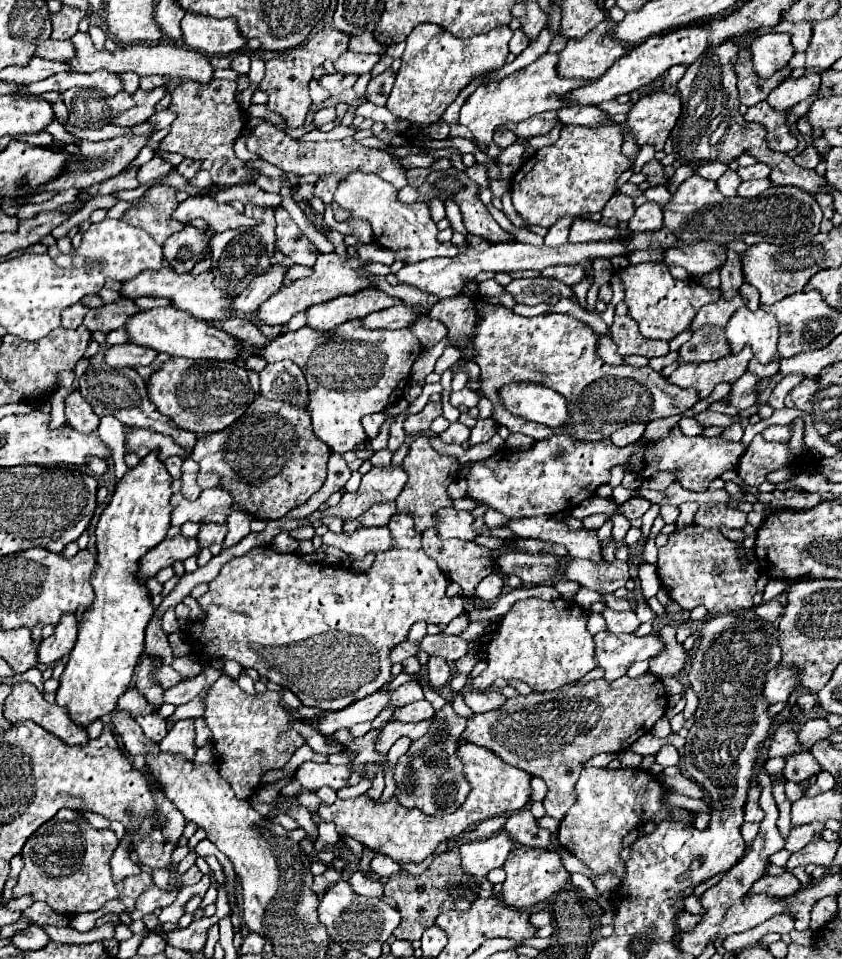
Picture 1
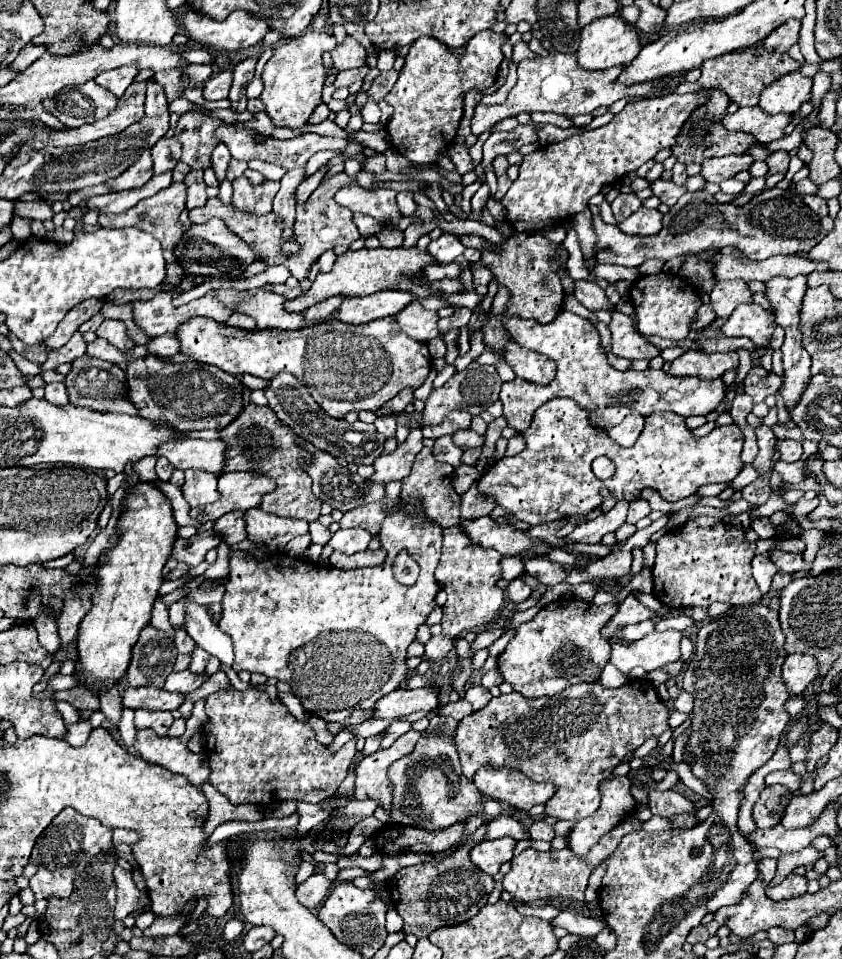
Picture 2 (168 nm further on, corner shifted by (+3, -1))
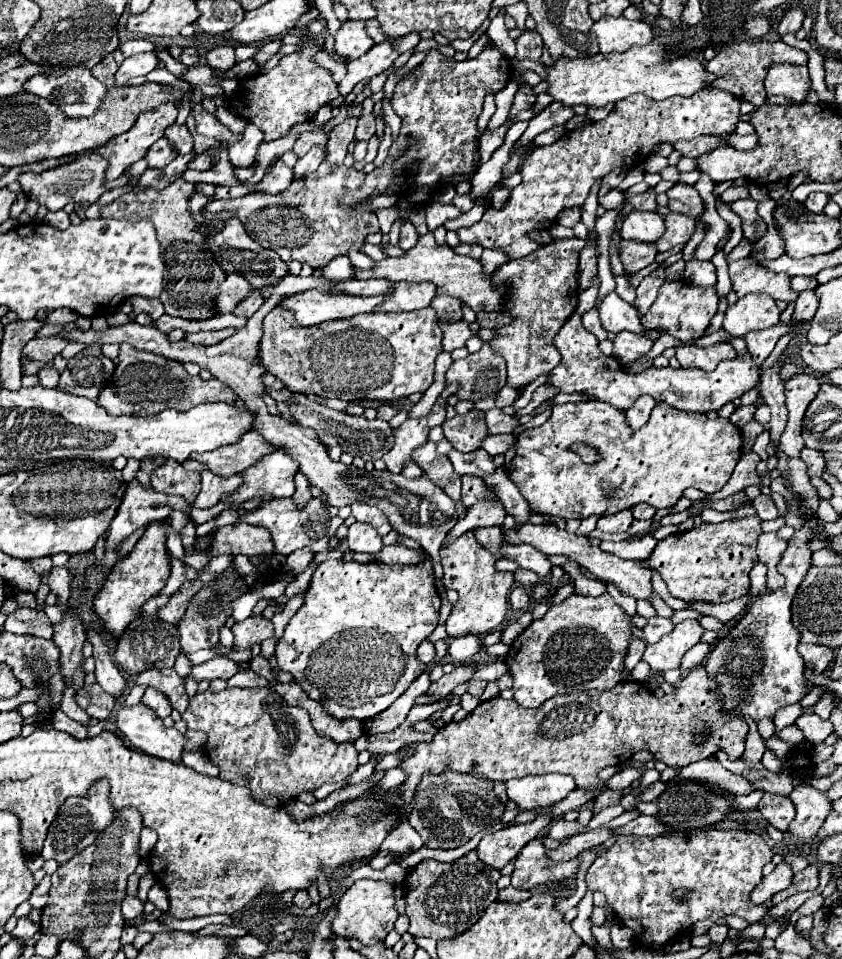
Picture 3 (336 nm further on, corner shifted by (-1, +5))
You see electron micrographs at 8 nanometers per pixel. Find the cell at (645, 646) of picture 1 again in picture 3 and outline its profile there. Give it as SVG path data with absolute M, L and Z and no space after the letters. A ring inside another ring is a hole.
M683 620L673 626L669 634L665 634L659 642L647 644L643 652L643 660L653 670L671 670L679 668L683 654L699 642L703 628L695 620Z

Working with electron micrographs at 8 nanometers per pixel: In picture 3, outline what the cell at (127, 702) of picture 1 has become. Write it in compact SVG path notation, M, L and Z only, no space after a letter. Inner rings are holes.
M145 670L137 676L135 684L145 688L157 688L181 714L187 710L189 698L185 692L185 680L175 670Z

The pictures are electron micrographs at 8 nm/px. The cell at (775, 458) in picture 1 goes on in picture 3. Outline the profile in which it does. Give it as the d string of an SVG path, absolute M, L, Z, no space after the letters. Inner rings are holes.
M765 430L765 432L761 432L761 434L757 436L757 440L755 440L755 444L753 444L753 452L757 452L761 460L767 460L767 452L765 452L767 444L769 444L769 432Z

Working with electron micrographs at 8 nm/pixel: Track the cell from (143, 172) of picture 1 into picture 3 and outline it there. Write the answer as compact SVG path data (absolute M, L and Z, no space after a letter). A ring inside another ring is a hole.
M179 124L169 126L165 130L165 136L167 136L167 140L171 142L171 146L173 146L173 150L177 154L189 154L189 152L193 152L193 136L189 134L189 130L187 130L185 124L183 126L179 126Z

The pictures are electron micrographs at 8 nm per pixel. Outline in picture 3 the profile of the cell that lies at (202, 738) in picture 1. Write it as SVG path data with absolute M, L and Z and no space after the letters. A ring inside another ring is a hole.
M187 730L185 734L189 738L189 744L187 744L187 750L201 750L207 742L207 734L205 732L197 732L197 730Z

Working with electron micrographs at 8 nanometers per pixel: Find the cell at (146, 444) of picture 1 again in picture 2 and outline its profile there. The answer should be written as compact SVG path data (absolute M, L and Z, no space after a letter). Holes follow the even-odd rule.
M179 440L161 444L157 456L165 456L175 468L203 470L221 474L225 466L225 452L229 446L221 440Z

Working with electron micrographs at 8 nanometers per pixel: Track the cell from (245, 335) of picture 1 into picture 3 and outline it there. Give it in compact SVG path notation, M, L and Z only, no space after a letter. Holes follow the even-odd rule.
M253 292L253 296L247 296L247 298L233 310L233 314L235 314L235 316L249 318L249 316L253 316L253 314L261 308L261 304L263 304L263 296L257 296L257 292Z

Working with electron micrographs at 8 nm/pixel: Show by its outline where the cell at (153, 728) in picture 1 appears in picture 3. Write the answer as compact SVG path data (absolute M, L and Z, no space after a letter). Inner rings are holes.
M145 690L141 702L147 708L151 708L159 718L167 718L171 714L171 710L173 710L171 704L169 704L169 700L161 692L157 692L157 690Z

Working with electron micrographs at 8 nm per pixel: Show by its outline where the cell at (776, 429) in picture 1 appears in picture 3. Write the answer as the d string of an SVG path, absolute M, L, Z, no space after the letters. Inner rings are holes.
M803 448L801 450L801 460L807 464L807 474L809 476L819 476L821 478L821 474L825 470L825 452Z

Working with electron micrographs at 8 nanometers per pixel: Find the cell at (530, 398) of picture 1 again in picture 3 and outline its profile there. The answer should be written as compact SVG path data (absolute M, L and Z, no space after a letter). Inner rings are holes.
M589 400L553 406L543 426L523 430L521 448L517 448L517 456L505 466L505 472L533 512L583 520L591 514L615 514L639 502L671 508L689 486L713 494L727 484L739 458L741 430L727 418L711 420L705 414L675 410L659 402L649 422L637 432L629 432L625 412ZM575 442L595 448L597 462L585 464L571 450Z

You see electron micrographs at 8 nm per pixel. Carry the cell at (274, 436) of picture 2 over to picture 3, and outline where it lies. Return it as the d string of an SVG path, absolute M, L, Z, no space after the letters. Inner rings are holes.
M297 472L295 474L295 494L291 496L291 500L295 502L297 508L305 508L311 500L313 500L313 494L311 494L311 486L309 486L309 480L305 478L305 474Z

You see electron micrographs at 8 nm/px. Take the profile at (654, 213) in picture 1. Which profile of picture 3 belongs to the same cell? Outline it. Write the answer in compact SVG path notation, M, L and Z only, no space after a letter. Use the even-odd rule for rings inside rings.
M629 212L621 226L621 236L639 242L657 242L665 232L665 220L657 212Z

